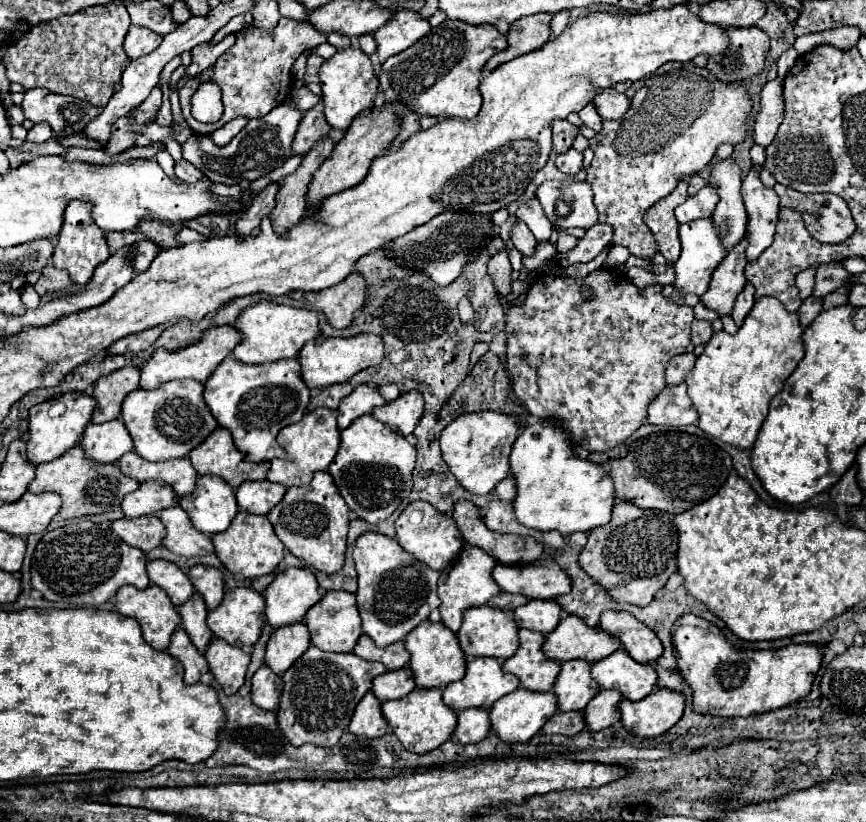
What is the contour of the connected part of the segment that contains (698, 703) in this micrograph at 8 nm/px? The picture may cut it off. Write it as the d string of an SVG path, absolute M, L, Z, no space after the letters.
M680 616L672 626L678 670L692 688L692 708L708 716L750 716L798 702L810 692L820 670L822 652L812 644L790 644L780 650L736 650L724 634L704 618Z

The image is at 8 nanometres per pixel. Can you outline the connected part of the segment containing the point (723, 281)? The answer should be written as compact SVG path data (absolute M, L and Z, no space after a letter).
M746 238L740 242L740 246L734 246L728 252L728 256L724 258L724 262L714 270L712 280L710 280L710 288L700 298L700 302L706 308L716 310L720 318L728 316L732 312L736 296L742 292L742 288L746 284L744 248L746 248Z

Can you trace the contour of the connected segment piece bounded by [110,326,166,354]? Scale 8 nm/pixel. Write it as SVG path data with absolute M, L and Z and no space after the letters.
M154 326L154 328L142 330L142 332L124 336L124 338L120 338L116 344L110 346L110 354L120 354L120 352L140 352L140 350L152 346L152 344L156 342L156 338L164 332L164 328L166 328L166 326Z

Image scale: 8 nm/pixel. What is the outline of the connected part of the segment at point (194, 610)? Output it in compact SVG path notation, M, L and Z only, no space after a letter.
M196 592L188 602L184 602L178 608L178 614L182 618L182 626L188 632L192 644L200 650L200 654L206 652L206 646L210 644L212 632L206 626L206 616L208 616L208 608L202 600L202 596Z

